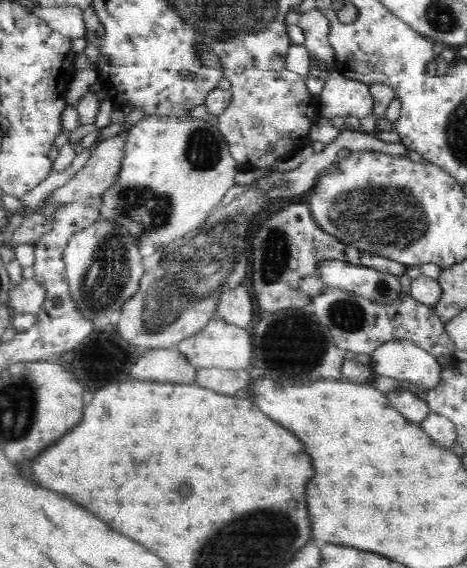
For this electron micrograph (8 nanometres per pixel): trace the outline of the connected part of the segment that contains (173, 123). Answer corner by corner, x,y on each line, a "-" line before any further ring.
145,113
136,125
128,129
124,149
118,179
101,195
99,205
102,206
101,214
104,218
128,228
130,234
138,240
138,249
143,257
199,228
210,211
218,207
225,193
236,183
235,175
241,169
218,126
206,119
191,116
190,113
182,116

